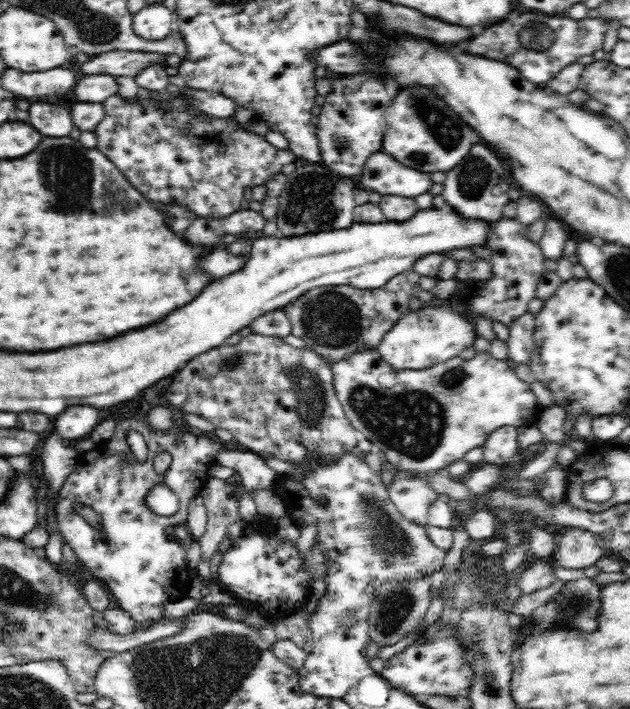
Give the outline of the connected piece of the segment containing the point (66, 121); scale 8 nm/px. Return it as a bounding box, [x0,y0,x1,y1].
[28,102,74,136]

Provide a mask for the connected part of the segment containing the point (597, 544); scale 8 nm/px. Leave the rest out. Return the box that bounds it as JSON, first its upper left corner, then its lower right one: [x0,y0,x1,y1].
[554,528,606,568]

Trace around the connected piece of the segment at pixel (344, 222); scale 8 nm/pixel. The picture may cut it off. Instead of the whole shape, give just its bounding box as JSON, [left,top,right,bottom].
[274,162,356,236]

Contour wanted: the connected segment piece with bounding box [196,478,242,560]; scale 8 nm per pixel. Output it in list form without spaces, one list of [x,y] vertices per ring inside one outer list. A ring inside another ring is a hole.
[[[208,478],[200,496],[204,498],[204,506],[208,508],[208,528],[196,542],[200,544],[202,560],[210,560],[210,556],[224,542],[226,528],[242,520],[240,502],[238,494],[234,492],[234,486],[218,478]]]

